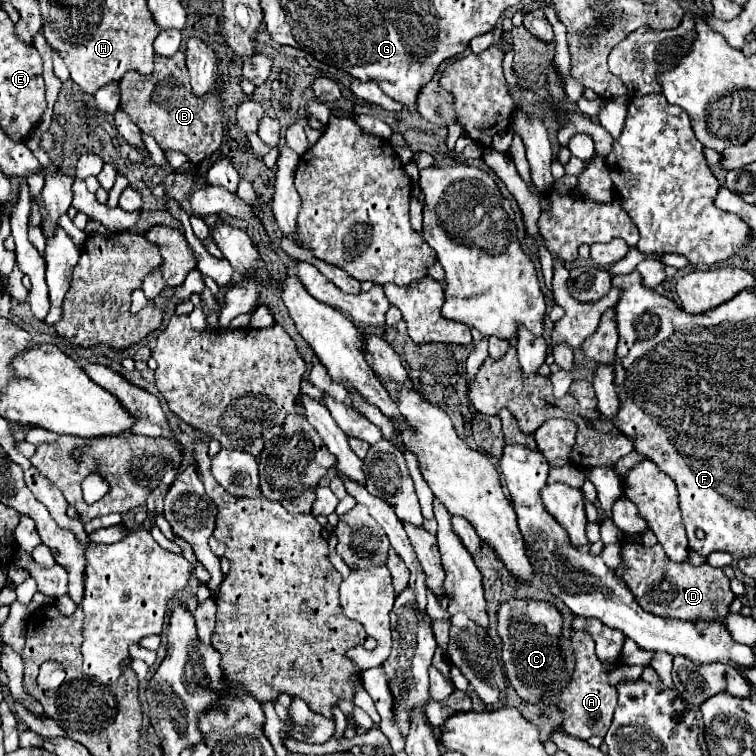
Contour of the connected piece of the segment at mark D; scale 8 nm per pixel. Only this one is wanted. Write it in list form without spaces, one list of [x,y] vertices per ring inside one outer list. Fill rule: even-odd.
[[[623,540],[621,542],[621,560],[623,570],[615,570],[627,586],[633,590],[635,598],[641,598],[641,608],[665,618],[685,618],[695,622],[721,622],[725,624],[725,618],[729,616],[729,606],[735,600],[735,594],[731,594],[729,578],[721,568],[713,568],[707,562],[701,566],[691,566],[687,562],[677,564],[667,558],[661,544],[655,544],[651,548]]]

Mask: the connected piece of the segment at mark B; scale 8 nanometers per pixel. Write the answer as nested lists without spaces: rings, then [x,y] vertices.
[[[183,52],[171,58],[155,54],[155,70],[147,76],[127,72],[119,80],[121,104],[119,108],[149,136],[157,140],[163,150],[177,150],[189,156],[193,164],[209,158],[221,148],[223,142],[223,108],[217,94],[203,98],[193,96],[189,86],[189,74],[185,68]]]

